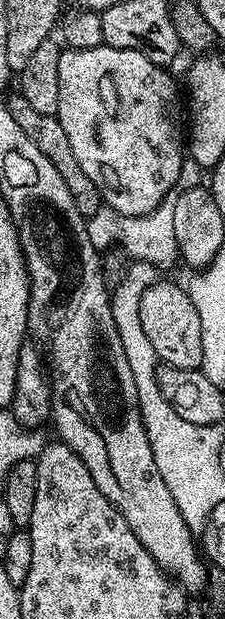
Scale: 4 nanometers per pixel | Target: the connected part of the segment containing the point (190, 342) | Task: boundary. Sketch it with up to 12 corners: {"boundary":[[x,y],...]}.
{"boundary":[[155,280],[140,327],[159,362],[201,369],[200,315],[185,288]]}

